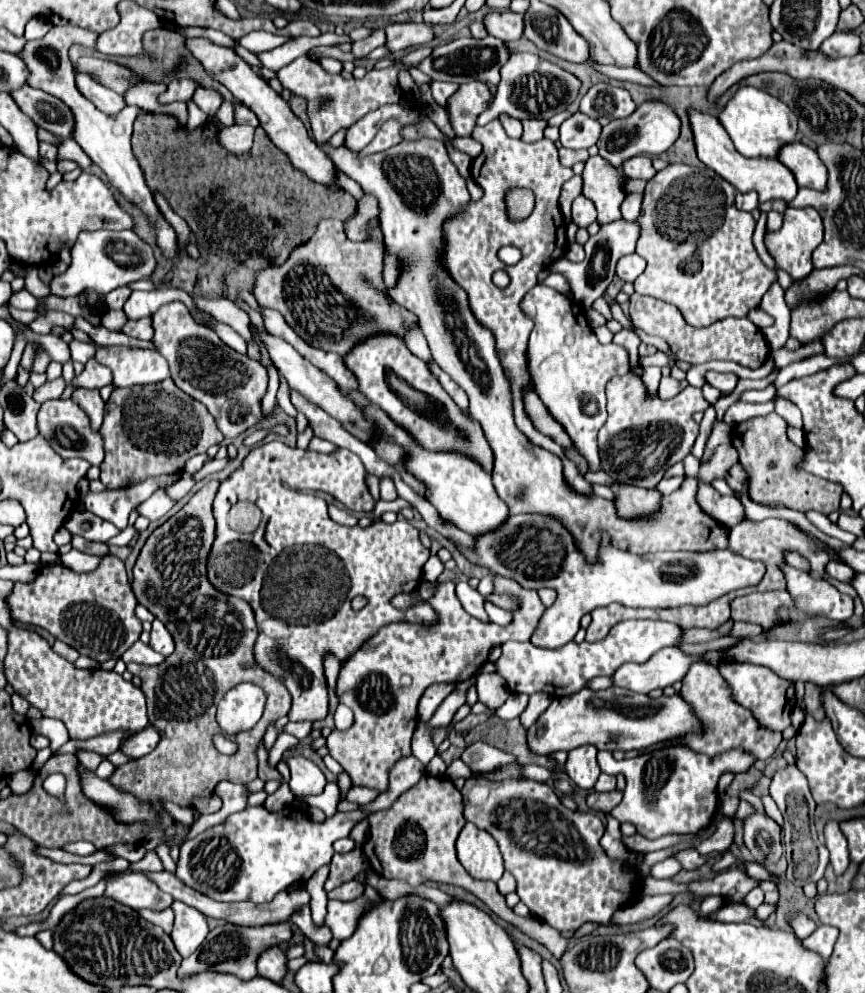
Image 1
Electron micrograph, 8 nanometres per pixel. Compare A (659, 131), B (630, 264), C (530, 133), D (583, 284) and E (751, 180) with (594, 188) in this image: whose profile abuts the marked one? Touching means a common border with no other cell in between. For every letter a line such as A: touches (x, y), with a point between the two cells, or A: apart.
A: touches (608, 161)
B: apart
C: apart
D: touches (611, 221)
E: apart

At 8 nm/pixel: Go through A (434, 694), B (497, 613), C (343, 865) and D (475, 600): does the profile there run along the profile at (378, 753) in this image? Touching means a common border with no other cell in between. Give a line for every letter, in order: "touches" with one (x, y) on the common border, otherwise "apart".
A: touches (425, 690)
B: touches (503, 609)
C: apart
D: touches (465, 608)

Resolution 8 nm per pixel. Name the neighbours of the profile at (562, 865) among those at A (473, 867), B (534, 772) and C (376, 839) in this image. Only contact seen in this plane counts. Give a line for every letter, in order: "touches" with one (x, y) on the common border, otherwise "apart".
A: touches (493, 839)
B: touches (536, 780)
C: touches (463, 815)

